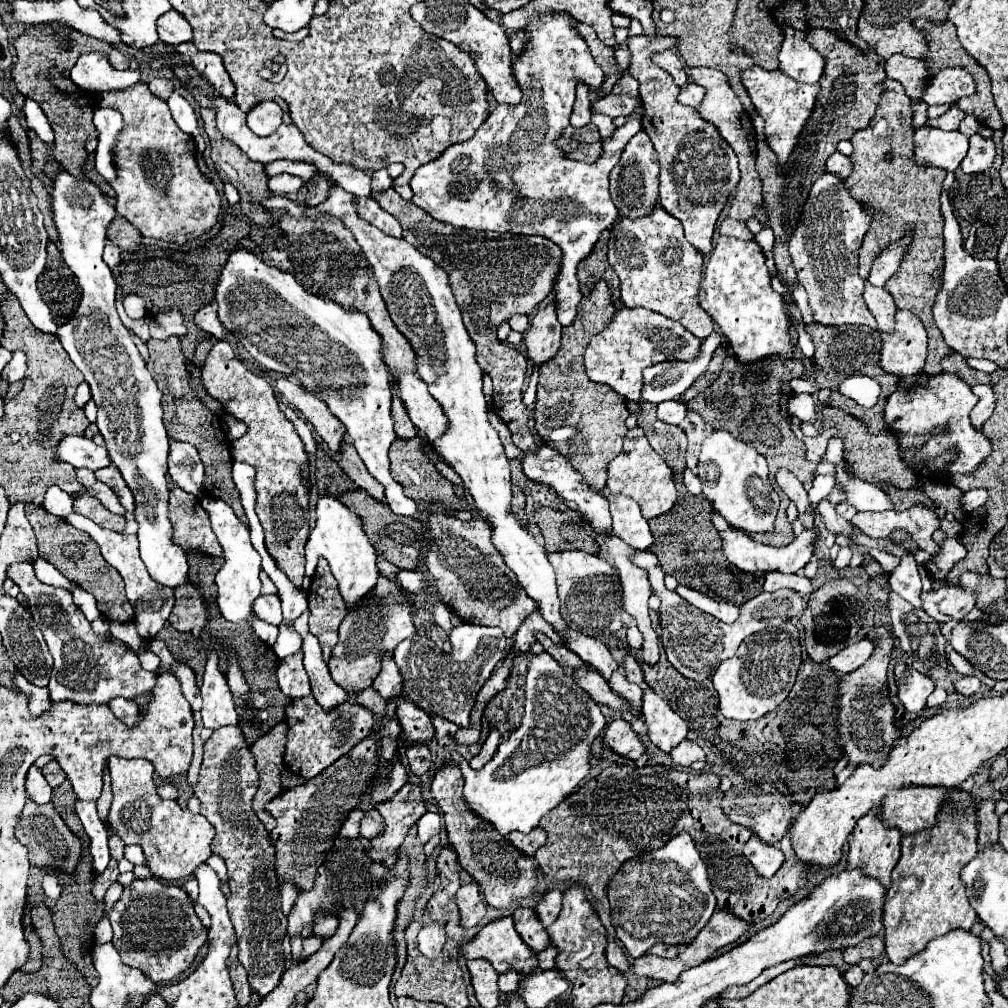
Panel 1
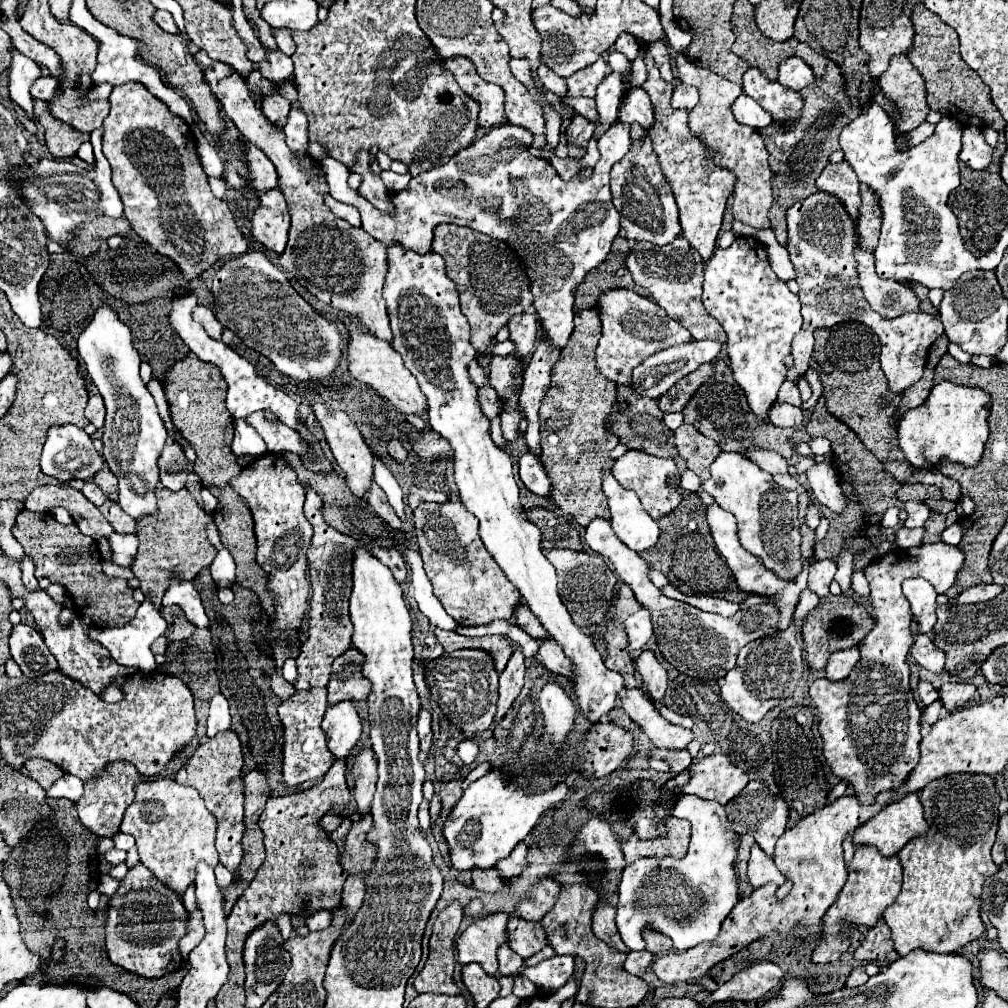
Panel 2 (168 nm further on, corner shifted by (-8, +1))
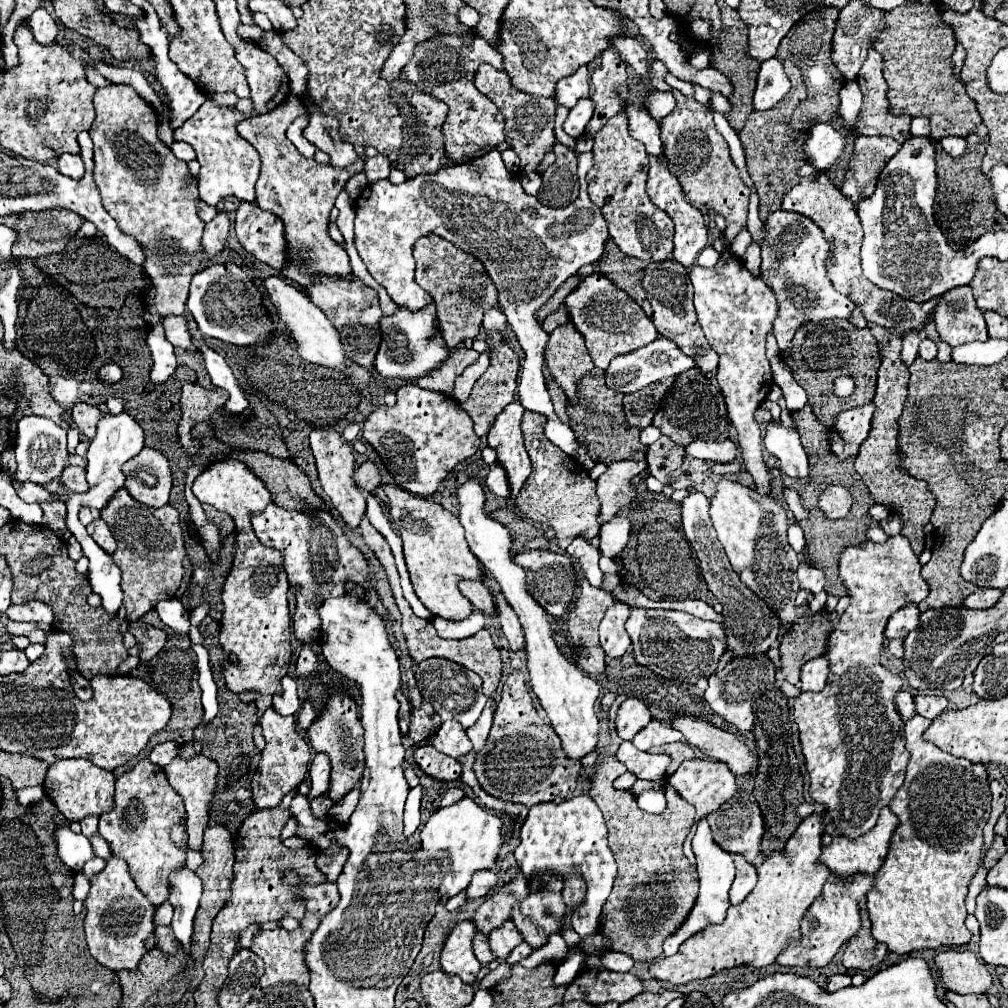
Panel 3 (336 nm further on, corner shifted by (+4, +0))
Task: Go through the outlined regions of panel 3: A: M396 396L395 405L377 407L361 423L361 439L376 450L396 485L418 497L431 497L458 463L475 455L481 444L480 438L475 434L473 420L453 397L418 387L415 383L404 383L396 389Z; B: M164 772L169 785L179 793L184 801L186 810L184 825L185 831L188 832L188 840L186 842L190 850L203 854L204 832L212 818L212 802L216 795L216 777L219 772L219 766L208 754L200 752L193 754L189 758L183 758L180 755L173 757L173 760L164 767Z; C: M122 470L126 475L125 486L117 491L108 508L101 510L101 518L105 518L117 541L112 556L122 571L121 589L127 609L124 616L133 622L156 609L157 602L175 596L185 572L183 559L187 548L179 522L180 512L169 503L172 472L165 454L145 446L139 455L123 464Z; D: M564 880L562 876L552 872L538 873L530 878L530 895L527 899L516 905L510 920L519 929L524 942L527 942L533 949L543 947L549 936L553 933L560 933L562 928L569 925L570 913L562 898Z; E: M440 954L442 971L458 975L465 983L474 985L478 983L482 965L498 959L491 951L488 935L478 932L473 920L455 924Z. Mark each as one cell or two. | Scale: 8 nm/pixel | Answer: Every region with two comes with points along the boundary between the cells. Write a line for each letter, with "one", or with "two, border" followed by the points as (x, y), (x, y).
A: one
B: one
C: two, border (124, 487), (134, 498), (150, 506), (157, 507), (169, 503)
D: one
E: two, border (478, 932), (472, 938), (472, 948), (474, 955), (482, 964)

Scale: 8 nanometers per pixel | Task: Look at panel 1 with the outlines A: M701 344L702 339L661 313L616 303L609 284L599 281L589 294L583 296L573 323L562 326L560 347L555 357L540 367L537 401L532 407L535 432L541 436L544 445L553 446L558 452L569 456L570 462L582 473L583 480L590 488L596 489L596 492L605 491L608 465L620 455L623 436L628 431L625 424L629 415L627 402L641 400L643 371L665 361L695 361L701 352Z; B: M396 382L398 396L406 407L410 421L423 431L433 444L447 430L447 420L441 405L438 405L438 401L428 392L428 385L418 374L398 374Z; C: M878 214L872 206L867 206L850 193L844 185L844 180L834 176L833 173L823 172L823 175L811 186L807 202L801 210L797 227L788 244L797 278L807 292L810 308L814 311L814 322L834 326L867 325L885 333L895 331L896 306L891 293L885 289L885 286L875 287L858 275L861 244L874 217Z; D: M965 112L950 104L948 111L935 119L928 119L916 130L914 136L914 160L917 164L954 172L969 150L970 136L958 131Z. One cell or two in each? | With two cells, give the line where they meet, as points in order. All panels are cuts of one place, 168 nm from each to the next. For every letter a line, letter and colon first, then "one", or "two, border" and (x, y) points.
A: two, border (619, 304), (608, 325), (588, 341), (583, 366), (591, 380), (608, 384), (628, 400)
B: one
C: two, border (866, 282), (862, 297), (878, 329)
D: two, border (925, 124), (934, 125), (943, 130), (957, 130)

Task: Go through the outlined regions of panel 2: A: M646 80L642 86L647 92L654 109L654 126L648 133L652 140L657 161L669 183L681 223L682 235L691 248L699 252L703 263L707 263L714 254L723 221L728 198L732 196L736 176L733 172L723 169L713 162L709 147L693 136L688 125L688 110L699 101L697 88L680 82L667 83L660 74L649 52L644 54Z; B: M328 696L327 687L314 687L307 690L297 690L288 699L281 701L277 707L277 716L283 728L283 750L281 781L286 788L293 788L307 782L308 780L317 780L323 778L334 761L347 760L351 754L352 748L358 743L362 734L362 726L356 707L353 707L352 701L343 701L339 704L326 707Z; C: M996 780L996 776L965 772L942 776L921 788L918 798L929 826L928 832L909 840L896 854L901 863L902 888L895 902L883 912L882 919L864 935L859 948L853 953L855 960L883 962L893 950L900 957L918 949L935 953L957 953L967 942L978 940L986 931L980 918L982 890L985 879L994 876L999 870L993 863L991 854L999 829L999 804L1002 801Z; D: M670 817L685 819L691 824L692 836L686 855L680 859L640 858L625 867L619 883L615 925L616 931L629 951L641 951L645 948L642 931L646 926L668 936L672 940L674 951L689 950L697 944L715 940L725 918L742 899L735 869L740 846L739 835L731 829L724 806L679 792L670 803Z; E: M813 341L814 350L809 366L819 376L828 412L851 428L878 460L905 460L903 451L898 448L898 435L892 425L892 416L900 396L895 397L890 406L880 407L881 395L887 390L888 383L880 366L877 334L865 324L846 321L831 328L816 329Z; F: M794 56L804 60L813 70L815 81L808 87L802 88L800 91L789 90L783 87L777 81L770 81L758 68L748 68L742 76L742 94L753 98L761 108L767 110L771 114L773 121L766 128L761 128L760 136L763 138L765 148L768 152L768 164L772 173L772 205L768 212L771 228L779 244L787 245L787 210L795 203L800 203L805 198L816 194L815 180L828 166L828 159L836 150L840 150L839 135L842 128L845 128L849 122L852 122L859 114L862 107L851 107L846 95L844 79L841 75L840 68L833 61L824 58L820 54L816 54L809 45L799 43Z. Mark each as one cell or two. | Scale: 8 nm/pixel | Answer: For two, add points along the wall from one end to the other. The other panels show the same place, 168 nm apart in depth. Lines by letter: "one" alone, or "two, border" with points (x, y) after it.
A: two, border (675, 83), (670, 95), (670, 103), (675, 108), (687, 111)
B: two, border (326, 707), (320, 725), (324, 732), (326, 747), (334, 760)
C: two, border (882, 919), (890, 930), (894, 949)
D: one
E: one
F: two, border (800, 91), (799, 95), (803, 104), (799, 115), (786, 125), (782, 122), (774, 121)

